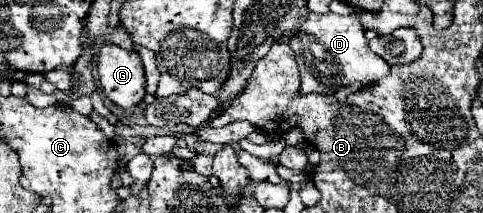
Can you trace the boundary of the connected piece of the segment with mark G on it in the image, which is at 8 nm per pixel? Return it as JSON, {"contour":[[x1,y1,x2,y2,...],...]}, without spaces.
{"contour":[[103,44,97,54,97,72,101,88,113,104,135,108,143,100,145,74,137,52,127,52,115,44]]}

